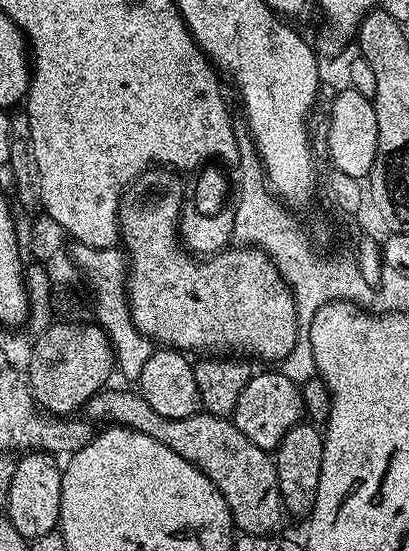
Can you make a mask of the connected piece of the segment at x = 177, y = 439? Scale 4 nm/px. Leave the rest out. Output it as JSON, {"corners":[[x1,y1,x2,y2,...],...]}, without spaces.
{"corners":[[105,389,90,397,82,411,93,424,130,427,138,433,146,433,146,437,154,437,154,441,166,445,166,449,174,449,178,457,190,461,190,465,198,468,214,484,218,493,222,493,237,532,246,535,279,532,280,522,286,519,286,512,278,489,276,460,269,452,254,445,246,433,232,424,231,418,197,413,190,417,167,419,154,413,154,409,150,409,148,402,135,390]]}

